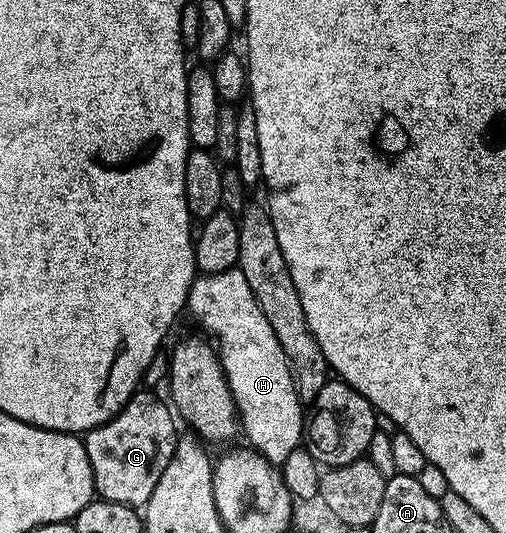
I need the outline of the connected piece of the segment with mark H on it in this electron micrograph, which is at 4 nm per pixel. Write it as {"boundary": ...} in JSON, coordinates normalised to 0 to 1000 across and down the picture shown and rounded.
{"boundary":[[[460,499],[445,512],[387,522],[370,552],[368,582],[411,621],[411,630],[425,629],[433,675],[464,747],[488,831],[536,871],[559,871],[563,857],[601,829],[603,764],[583,734],[575,685],[510,576],[484,516],[470,499]]]}

